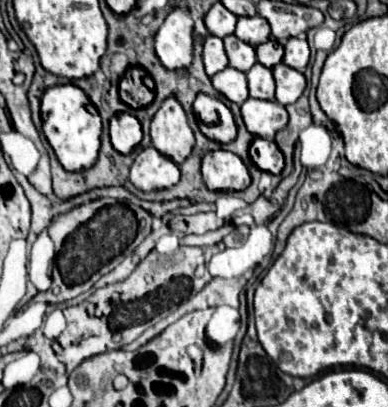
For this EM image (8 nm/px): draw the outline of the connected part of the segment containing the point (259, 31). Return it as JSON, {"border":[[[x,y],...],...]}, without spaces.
{"border":[[[241,16],[237,20],[235,36],[251,46],[259,46],[271,38],[269,22],[261,16]]]}

